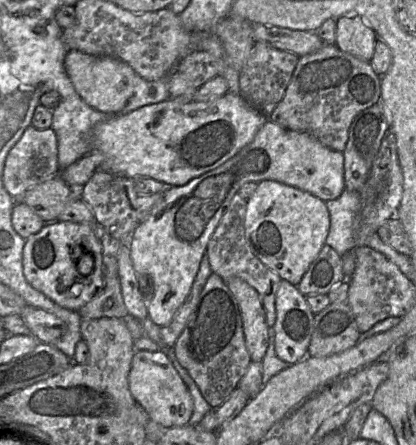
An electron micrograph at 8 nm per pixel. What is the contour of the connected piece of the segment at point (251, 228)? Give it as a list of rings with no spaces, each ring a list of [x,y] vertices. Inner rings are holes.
[[[263,180],[247,200],[245,236],[253,254],[281,279],[297,286],[326,244],[330,216],[326,202],[299,188]]]

